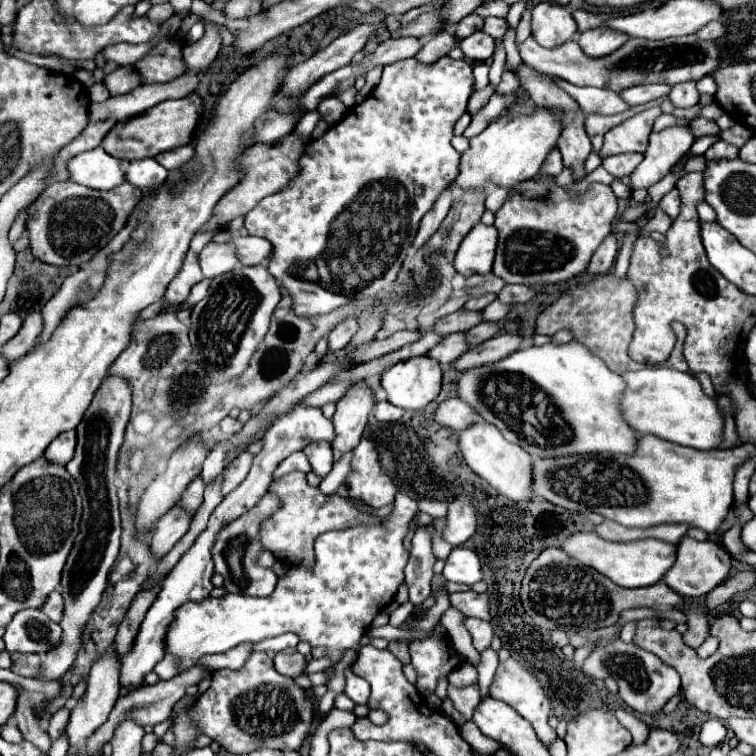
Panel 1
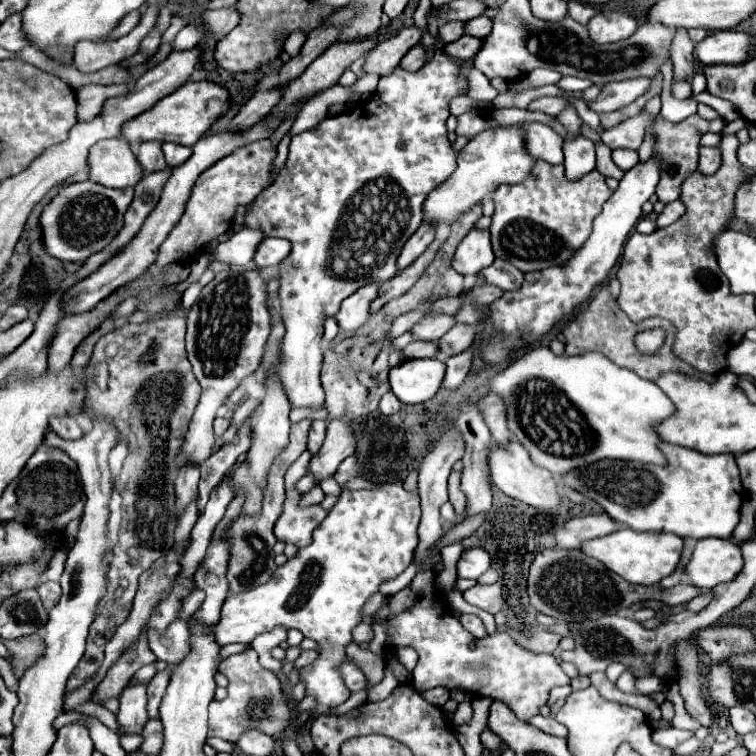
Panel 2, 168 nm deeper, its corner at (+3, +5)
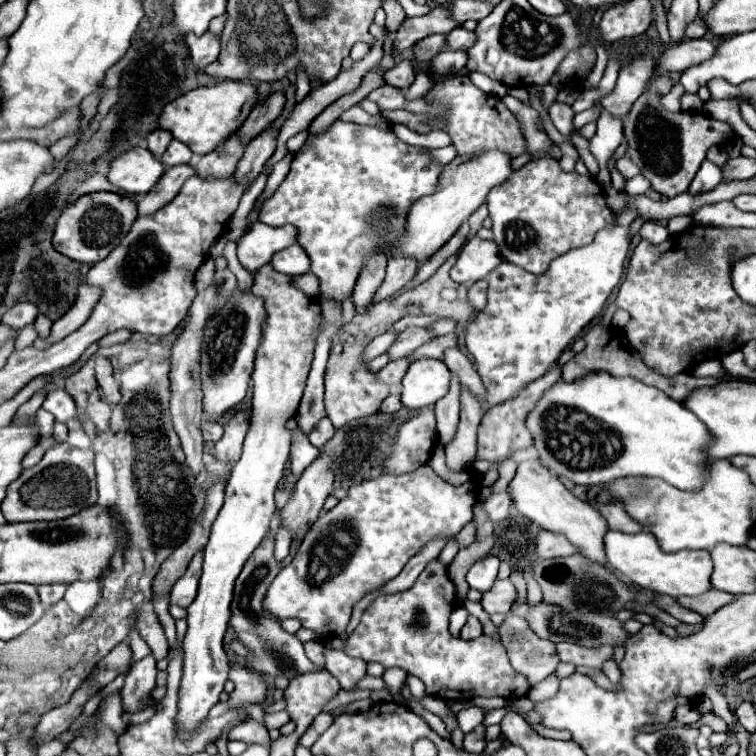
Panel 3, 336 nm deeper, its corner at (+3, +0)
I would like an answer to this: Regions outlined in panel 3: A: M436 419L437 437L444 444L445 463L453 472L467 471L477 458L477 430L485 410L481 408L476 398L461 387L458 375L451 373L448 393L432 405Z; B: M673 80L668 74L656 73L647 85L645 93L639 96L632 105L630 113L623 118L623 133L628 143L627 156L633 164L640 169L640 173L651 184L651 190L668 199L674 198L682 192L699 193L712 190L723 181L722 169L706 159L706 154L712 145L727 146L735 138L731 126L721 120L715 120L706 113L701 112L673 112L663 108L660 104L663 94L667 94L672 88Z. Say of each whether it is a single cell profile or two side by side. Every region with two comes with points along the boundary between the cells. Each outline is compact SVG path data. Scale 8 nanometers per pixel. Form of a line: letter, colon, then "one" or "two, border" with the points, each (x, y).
A: two, border (461, 387), (459, 414), (455, 431), (445, 445)
B: two, border (705, 158), (687, 186), (687, 191)

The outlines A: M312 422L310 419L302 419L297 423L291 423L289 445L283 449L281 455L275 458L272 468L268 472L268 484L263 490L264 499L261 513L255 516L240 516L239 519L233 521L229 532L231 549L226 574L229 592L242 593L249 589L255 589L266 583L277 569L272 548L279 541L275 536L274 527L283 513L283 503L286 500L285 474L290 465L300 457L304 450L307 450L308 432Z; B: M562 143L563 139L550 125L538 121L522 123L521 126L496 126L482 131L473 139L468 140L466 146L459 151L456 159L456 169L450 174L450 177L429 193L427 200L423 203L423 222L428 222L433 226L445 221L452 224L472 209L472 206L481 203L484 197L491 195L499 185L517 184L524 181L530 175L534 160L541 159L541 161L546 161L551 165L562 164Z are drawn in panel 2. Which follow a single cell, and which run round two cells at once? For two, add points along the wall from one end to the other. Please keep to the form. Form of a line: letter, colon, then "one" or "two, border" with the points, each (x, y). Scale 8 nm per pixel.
A: one
B: two, border (521, 126), (525, 150), (535, 159)

